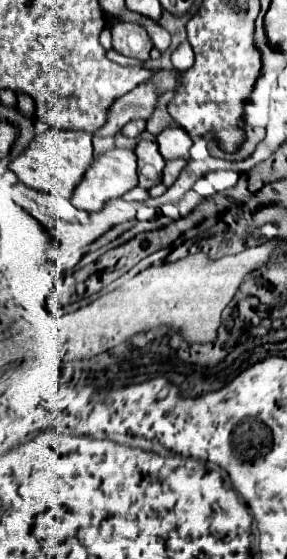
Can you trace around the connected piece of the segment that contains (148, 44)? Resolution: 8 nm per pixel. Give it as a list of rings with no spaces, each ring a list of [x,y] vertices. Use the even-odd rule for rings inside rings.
[[[121,21],[111,27],[113,31],[113,49],[125,57],[133,57],[139,61],[149,59],[149,51],[153,49],[153,41],[147,35],[145,27],[139,23]]]

